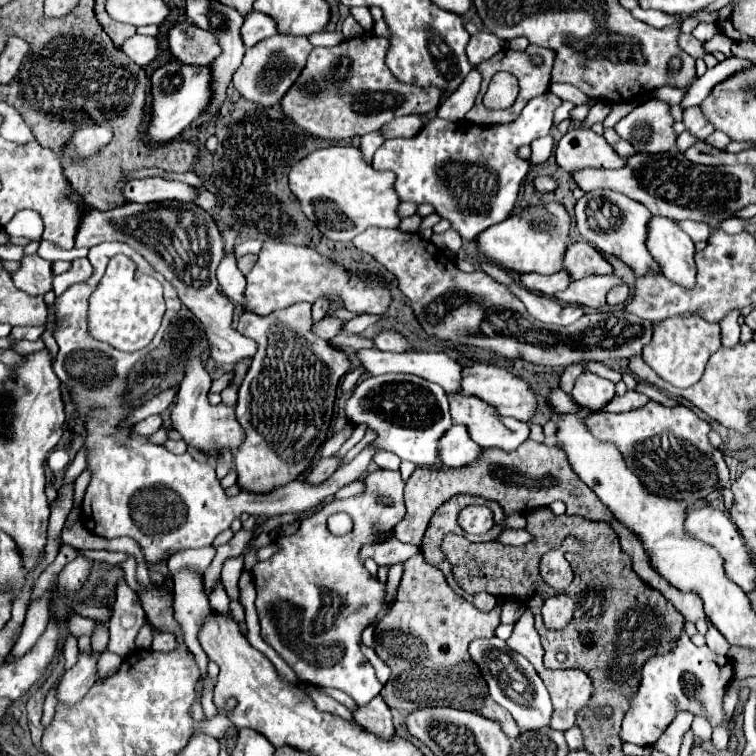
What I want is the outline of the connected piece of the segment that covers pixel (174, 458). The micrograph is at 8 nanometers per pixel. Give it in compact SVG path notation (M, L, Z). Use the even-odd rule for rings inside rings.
M120 241L100 243L90 249L88 261L94 267L94 275L82 285L70 287L62 297L56 299L56 317L60 321L60 327L54 335L60 351L54 363L54 371L58 379L70 387L72 401L86 419L88 469L92 469L92 481L86 489L80 517L84 527L92 535L106 539L124 535L132 537L142 545L148 565L158 565L166 551L180 551L190 547L198 549L212 545L214 537L228 529L232 521L238 519L242 513L248 513L252 517L302 513L322 503L328 495L334 495L340 487L364 475L364 471L368 469L368 465L380 449L362 449L350 463L342 465L330 479L326 479L320 485L310 485L304 479L300 479L264 495L240 491L236 497L226 497L222 485L216 479L212 463L202 465L190 453L174 455L168 449L164 449L164 445L150 443L148 437L132 437L130 429L120 429L120 423L134 409L126 405L126 375L140 357L144 357L160 345L166 327L172 323L172 317L176 317L176 313L180 311L180 299L176 295L176 289L160 273L156 273L152 265L144 257L140 257L140 253L136 253L136 249L132 249L130 245L124 245ZM118 253L128 255L138 265L138 271L156 277L164 285L164 323L156 333L154 341L146 349L140 349L136 353L120 353L118 349L112 349L112 345L94 341L94 337L88 333L88 297L94 293L96 285L100 283L100 277L104 277L108 261Z

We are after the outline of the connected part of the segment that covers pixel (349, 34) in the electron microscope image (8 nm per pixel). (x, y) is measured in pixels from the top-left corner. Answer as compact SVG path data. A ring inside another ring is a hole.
M348 15L348 17L344 19L344 23L342 23L342 33L344 33L344 37L346 37L346 39L352 39L352 37L362 35L362 33L364 33L364 29L354 21L354 17L352 17L352 15Z

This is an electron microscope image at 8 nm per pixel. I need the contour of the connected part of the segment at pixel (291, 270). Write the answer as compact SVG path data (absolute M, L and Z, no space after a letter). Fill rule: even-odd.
M280 241L264 243L254 269L246 275L246 281L246 311L258 315L268 315L300 301L314 303L320 297L338 299L344 309L352 313L384 313L392 303L392 295L388 289L390 285L384 277L368 271L354 275L310 247Z

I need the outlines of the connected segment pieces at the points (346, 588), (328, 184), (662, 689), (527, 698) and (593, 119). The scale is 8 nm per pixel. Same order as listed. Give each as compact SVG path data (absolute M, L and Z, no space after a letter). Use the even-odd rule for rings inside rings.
M378 469L366 477L368 477L368 489L364 495L350 497L350 499L336 499L334 503L324 505L316 515L306 517L302 521L298 533L278 539L280 551L272 559L258 563L252 569L252 579L256 587L256 611L260 619L262 639L270 647L274 647L274 651L282 659L286 659L286 663L296 671L296 675L302 677L306 683L340 689L348 693L356 701L356 705L366 705L384 687L376 679L374 667L360 651L360 635L388 607L388 601L384 597L386 583L382 583L378 577L366 571L364 563L360 561L360 549L366 543L380 543L380 537L388 533L390 527L394 527L406 515L404 497L402 497L404 481L400 479L400 471ZM376 495L392 497L394 505L384 507L376 503ZM337 512L349 513L353 518L353 531L344 537L332 535L326 527L326 519Z
M334 145L310 153L292 165L288 179L306 217L320 225L320 231L332 241L352 241L368 227L396 229L400 225L400 199L392 189L394 173L376 171L354 145Z
M684 633L678 639L674 651L670 651L666 655L656 655L650 661L646 661L646 665L642 667L640 689L632 697L632 705L622 719L622 723L624 723L624 729L620 733L622 741L636 743L636 745L654 745L680 711L690 711L696 717L706 717L712 727L726 725L728 737L730 737L728 751L736 751L738 739L734 735L734 721L726 717L724 707L722 707L724 689L728 687L732 677L734 677L734 669L732 669L732 661L728 661L728 657L716 655L706 645L696 647L690 641L690 637ZM688 677L698 679L698 687L692 695L688 695L684 691L684 685L686 685ZM670 697L674 697L676 703L672 703Z
M498 637L472 641L470 655L472 655L474 663L480 665L480 671L490 687L492 699L514 717L520 731L536 731L536 729L544 729L550 725L552 701L548 695L548 689L542 683L542 679L538 677L538 673L534 671L534 667L528 665L528 661L522 655L510 651L506 647L506 643Z
M598 101L598 103L596 103L592 109L590 109L588 117L584 119L584 125L586 125L586 127L592 127L594 123L604 121L608 113L610 113L610 105L608 105L608 103L604 103L604 101Z

